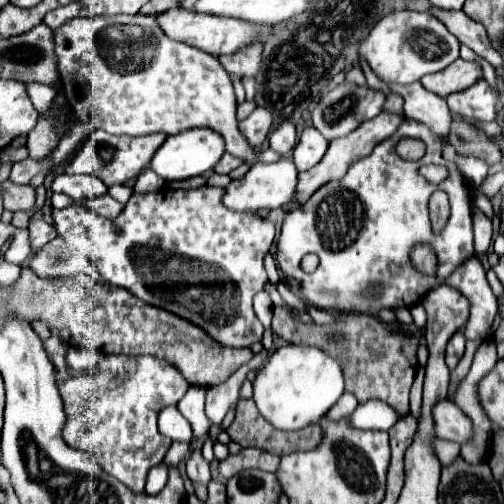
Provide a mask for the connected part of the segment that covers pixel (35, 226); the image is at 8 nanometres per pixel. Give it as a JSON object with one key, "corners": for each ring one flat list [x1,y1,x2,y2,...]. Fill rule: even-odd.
{"corners":[[31,220,29,222,29,242,31,242,31,254,37,254,47,242,51,242,57,236,53,224]]}

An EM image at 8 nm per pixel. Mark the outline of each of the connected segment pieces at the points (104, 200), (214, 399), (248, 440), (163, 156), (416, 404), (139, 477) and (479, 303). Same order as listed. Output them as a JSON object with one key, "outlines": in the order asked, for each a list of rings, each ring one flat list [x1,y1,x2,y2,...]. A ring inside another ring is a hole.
{"outlines":[[[109,194,99,196,99,198,91,198,91,200,87,200,85,204,87,204,89,210,93,210,93,212,105,216,105,218,115,218,115,216,121,214,121,210,123,210,123,204,117,202,117,200,113,200]],[[247,366,239,368,235,374,231,374,223,384,211,386,207,390,207,402,205,402,205,414,211,420,211,424,221,424,231,404,239,400,239,388,245,382,245,374,249,372]],[[243,402,241,412,227,428,227,434,233,442,239,442,243,448,261,448,271,454,285,456,297,450,313,450,321,440,321,426,313,424,297,432,279,432,265,418,261,418,255,402]],[[189,128,181,134,167,136,163,146,155,152,151,160,151,170,155,170,165,182,185,180,191,176,201,176,203,172,211,170,221,160,223,154,225,154,225,142,221,134,217,134,211,128]],[[419,368,417,374,415,374,413,388,411,388,411,414,413,414,415,420,421,418,421,390,423,390,423,376,425,376,425,370]],[[107,354,87,374,59,382,59,392,61,392,63,404,65,404,65,414,67,414,63,440,71,448,85,450,107,474,115,476,119,482,123,482,133,492,143,492,147,472,153,466,163,462,163,458,171,446,171,440,165,438,157,428,157,416,163,408,177,406,177,402,185,396,189,386,191,384,183,378,179,368,175,368,167,360,159,360,153,356]],[[467,258,453,274,445,278,443,284,457,288,471,302,471,320,463,330,465,338,473,342,491,340,491,326,497,316,497,298,485,278,479,258]]]}

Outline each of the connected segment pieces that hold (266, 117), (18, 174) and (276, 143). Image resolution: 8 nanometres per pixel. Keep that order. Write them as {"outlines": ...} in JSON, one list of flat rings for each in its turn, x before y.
{"outlines":[[[257,108,249,118,245,118,243,122,239,122,241,132,247,136,251,146,261,146,267,140,267,134,271,132,273,126,273,116,267,108]],[[25,158,25,160,15,162,15,164,11,166,11,176,9,176,9,178,11,178,15,184,29,184,31,178,33,178,39,170,41,170,41,166,39,166,37,160]],[[283,122,283,124,281,124,277,130,273,130,271,136,269,136,269,146,271,146,277,154,281,154,281,156,287,156,287,154,295,148,295,144,297,144,297,130,295,130,295,126,289,124,289,122]]]}

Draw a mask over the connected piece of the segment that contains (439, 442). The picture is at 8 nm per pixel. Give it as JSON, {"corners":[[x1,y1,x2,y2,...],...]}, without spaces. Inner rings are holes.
{"corners":[[435,437,432,441,432,447,441,465,450,464,460,455,461,446,455,442,446,441]]}

